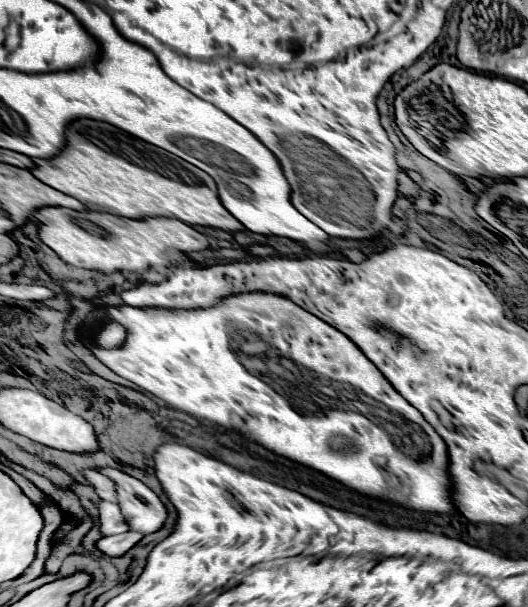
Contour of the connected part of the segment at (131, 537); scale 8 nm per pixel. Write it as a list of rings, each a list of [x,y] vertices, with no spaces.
[[[128,530],[124,534],[118,534],[118,536],[102,536],[98,542],[96,542],[96,548],[106,554],[106,556],[122,556],[126,550],[130,550],[138,540],[142,538],[140,532],[134,532],[134,530]]]

